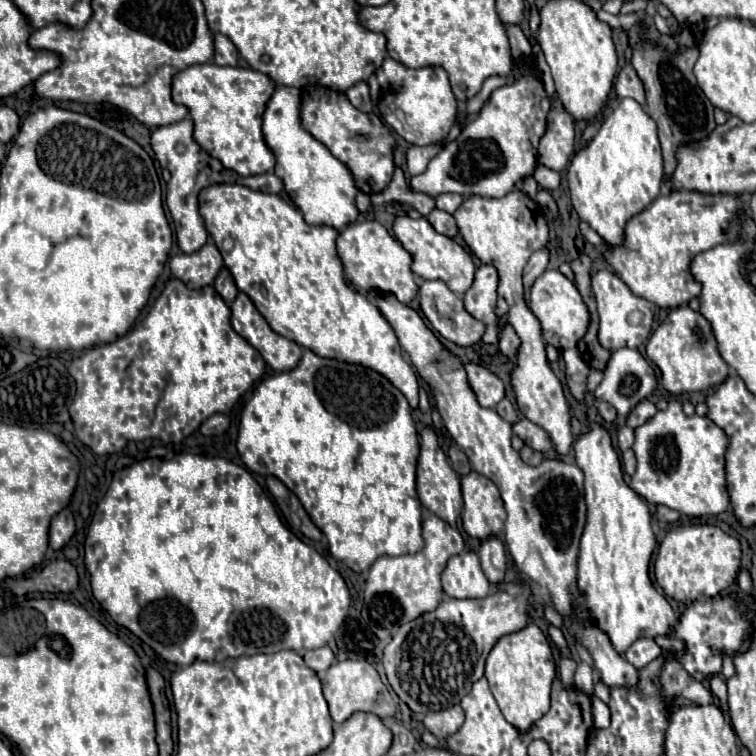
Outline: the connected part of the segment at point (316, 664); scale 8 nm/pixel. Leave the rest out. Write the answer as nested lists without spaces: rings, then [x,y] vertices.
[[[322,646],[322,648],[316,648],[316,650],[306,650],[302,652],[302,658],[306,662],[308,668],[312,668],[314,672],[324,672],[330,668],[330,664],[334,662],[334,654],[328,646]]]

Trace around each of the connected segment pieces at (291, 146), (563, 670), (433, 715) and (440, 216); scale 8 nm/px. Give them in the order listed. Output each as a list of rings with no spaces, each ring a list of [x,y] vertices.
[[[276,86],[270,96],[264,116],[262,116],[262,134],[268,148],[276,156],[274,174],[284,182],[284,190],[290,200],[302,210],[304,220],[308,224],[324,224],[336,230],[356,222],[358,208],[354,198],[358,188],[354,186],[354,178],[350,170],[332,156],[332,152],[312,134],[308,134],[300,124],[300,90],[288,86]]]
[[[560,653],[560,680],[564,686],[568,688],[574,688],[574,670],[576,670],[576,662],[574,660],[566,660]]]
[[[452,706],[442,712],[430,712],[424,718],[426,730],[430,730],[438,740],[448,738],[464,724],[464,710],[460,706]]]
[[[434,208],[434,210],[428,214],[428,222],[430,222],[440,234],[444,234],[444,236],[454,238],[454,236],[458,234],[458,226],[456,226],[454,216],[448,214],[448,212],[444,212],[444,210]]]

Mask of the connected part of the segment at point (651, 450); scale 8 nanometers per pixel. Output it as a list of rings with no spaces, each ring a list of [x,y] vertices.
[[[668,400],[668,408],[654,414],[644,426],[634,430],[636,474],[630,488],[646,502],[664,504],[684,516],[720,514],[730,504],[724,476],[726,434],[706,416],[686,416],[678,400]]]

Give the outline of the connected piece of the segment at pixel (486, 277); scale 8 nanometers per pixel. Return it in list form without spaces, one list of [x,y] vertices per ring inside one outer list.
[[[482,264],[476,270],[474,284],[464,294],[464,308],[476,320],[482,320],[486,324],[486,334],[484,334],[482,342],[488,342],[488,344],[498,344],[498,336],[500,336],[498,318],[494,314],[496,286],[498,286],[498,272],[496,272],[496,268],[488,266],[488,264]]]

